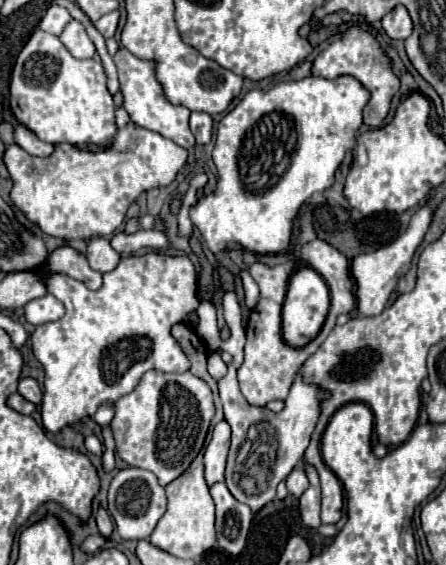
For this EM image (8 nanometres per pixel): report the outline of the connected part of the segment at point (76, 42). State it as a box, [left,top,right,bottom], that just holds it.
[60,21,96,59]

